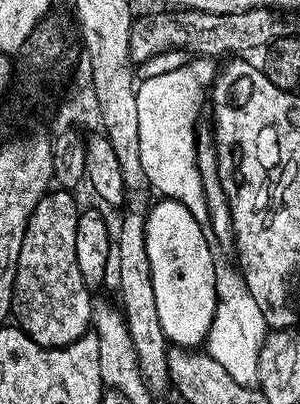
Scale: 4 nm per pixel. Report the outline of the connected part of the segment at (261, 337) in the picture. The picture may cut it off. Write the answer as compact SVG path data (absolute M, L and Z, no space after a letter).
M221 251L214 252L215 291L217 306L211 319L211 327L207 338L207 351L235 379L235 383L253 387L259 379L259 351L267 336L267 326L263 319L263 311L255 304L251 291L247 291L247 283L234 258Z

